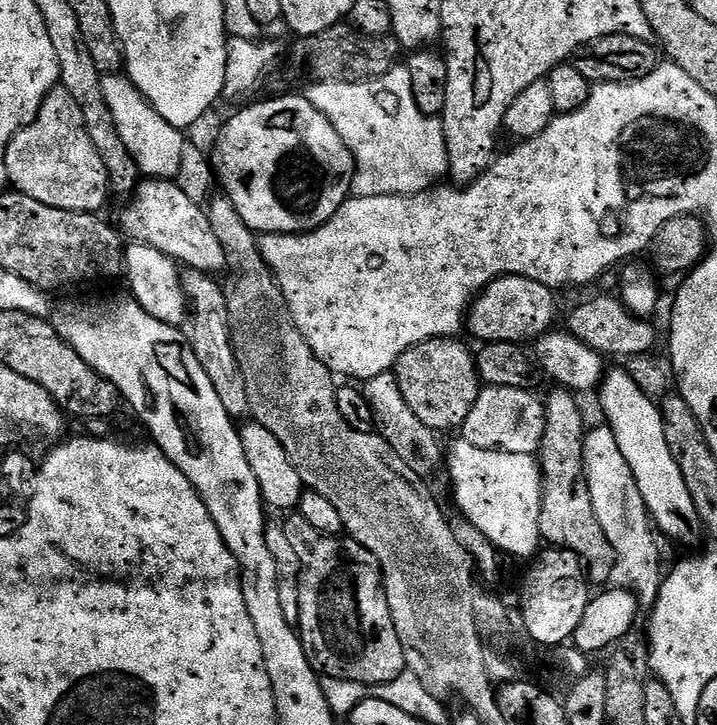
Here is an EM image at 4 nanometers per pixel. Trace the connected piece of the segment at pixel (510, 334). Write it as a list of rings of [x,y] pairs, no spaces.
[[[503,276],[494,282],[490,282],[479,296],[473,299],[466,313],[467,331],[472,331],[476,342],[489,344],[490,342],[510,342],[523,345],[524,340],[535,342],[553,327],[556,320],[556,296],[551,288],[542,286],[542,282],[534,282],[525,276]]]

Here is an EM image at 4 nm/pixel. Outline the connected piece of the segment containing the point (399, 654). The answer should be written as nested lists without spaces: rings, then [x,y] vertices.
[[[298,514],[289,515],[283,526],[286,539],[290,541],[290,546],[294,546],[300,559],[298,631],[312,669],[321,677],[362,682],[369,686],[394,682],[406,671],[408,663],[402,642],[398,642],[398,630],[394,630],[394,618],[390,618],[390,602],[386,602],[384,575],[380,572],[378,558],[374,558],[374,554],[370,554],[370,550],[363,548],[357,540],[327,536],[314,530],[314,526]]]

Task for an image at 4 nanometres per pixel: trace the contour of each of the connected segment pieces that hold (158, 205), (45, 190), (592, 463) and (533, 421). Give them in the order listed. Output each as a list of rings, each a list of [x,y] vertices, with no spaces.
[[[145,179],[137,184],[132,202],[119,224],[129,241],[150,246],[194,272],[220,274],[227,269],[226,250],[218,243],[218,234],[214,234],[214,226],[210,226],[207,211],[192,202],[175,179]]]
[[[63,86],[52,89],[34,122],[21,128],[12,139],[6,150],[6,170],[8,184],[15,191],[58,210],[96,214],[110,197],[106,162],[102,162],[102,154],[90,142],[82,109]]]
[[[600,426],[593,432],[592,429],[585,431],[584,472],[588,476],[594,514],[598,514],[598,522],[602,522],[606,538],[610,538],[610,546],[614,546],[616,565],[612,571],[611,583],[617,588],[632,592],[639,600],[641,609],[651,609],[656,603],[662,583],[660,548],[656,545],[657,533],[654,531],[646,502],[642,502],[638,482],[634,482],[634,474],[630,466],[626,466],[626,458],[622,458],[622,450],[618,450],[614,434],[606,426]]]
[[[489,388],[480,393],[462,429],[462,439],[478,450],[498,450],[506,454],[536,456],[546,430],[544,400],[526,388]]]

